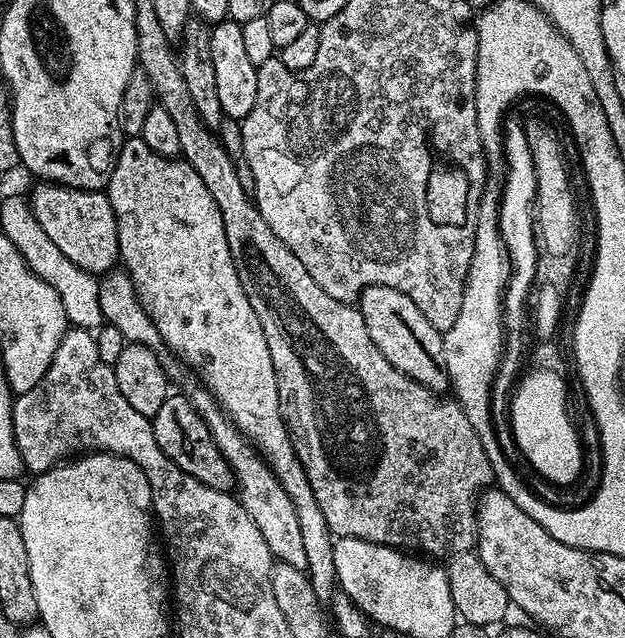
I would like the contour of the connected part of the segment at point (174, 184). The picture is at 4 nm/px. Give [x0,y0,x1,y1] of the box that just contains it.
[107,136,337,600]

